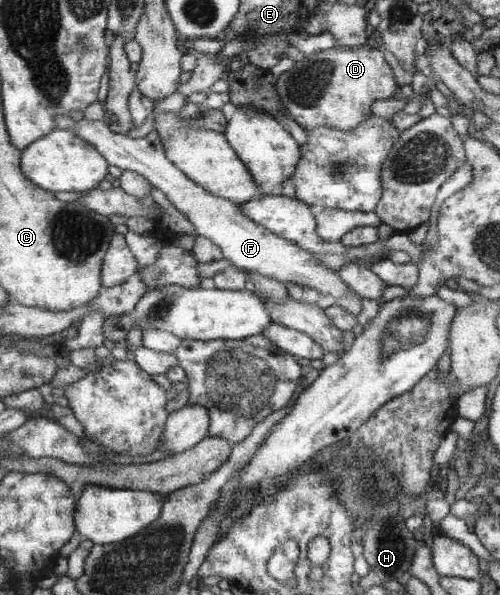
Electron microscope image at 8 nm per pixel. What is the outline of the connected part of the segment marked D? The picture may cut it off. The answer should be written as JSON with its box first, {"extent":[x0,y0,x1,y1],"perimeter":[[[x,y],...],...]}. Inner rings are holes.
{"extent":[275,45,399,132],"perimeter":[[[380,45],[337,46],[301,56],[293,68],[276,77],[275,89],[287,114],[306,132],[321,126],[335,130],[360,127],[378,99],[393,98],[399,85]]]}

